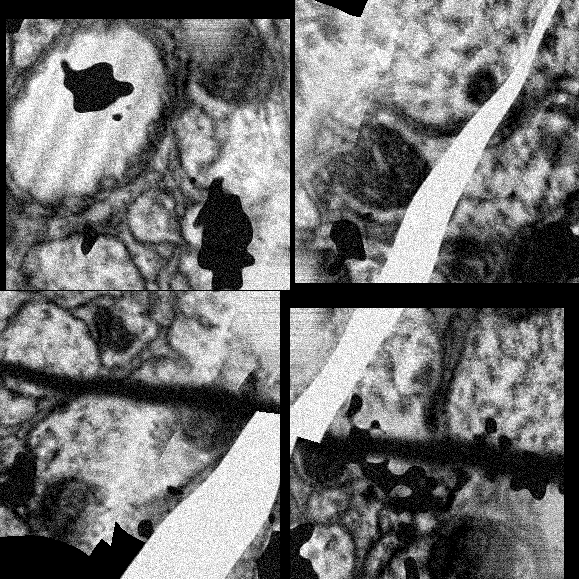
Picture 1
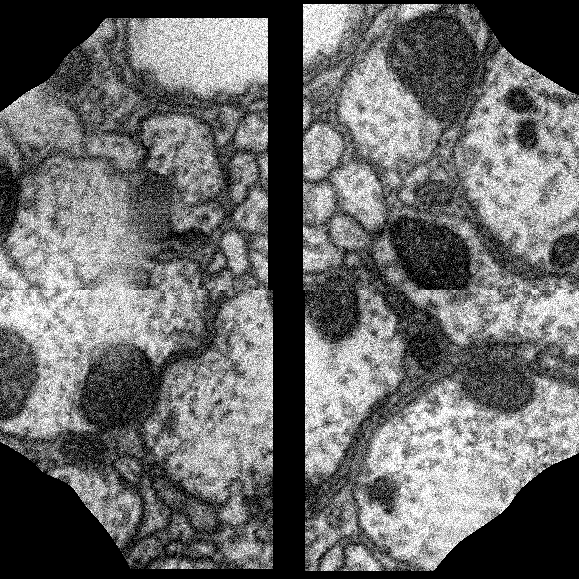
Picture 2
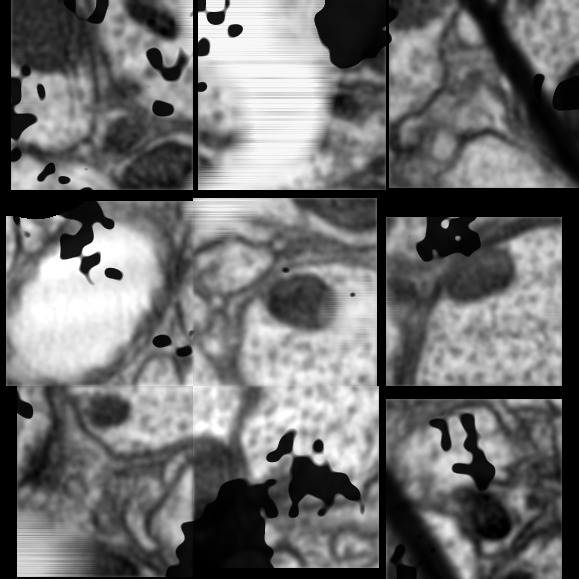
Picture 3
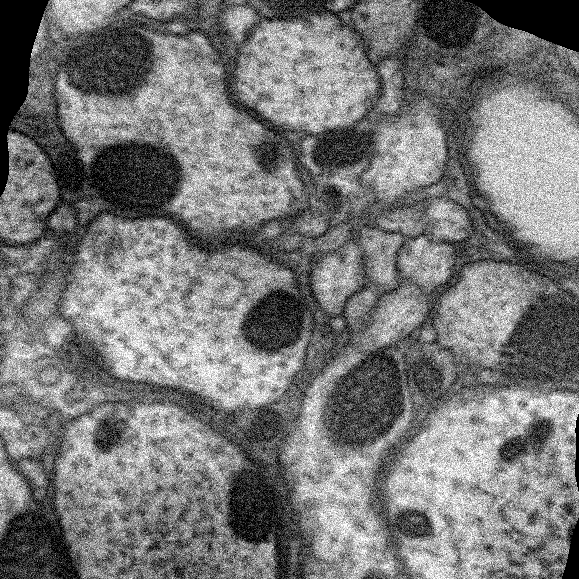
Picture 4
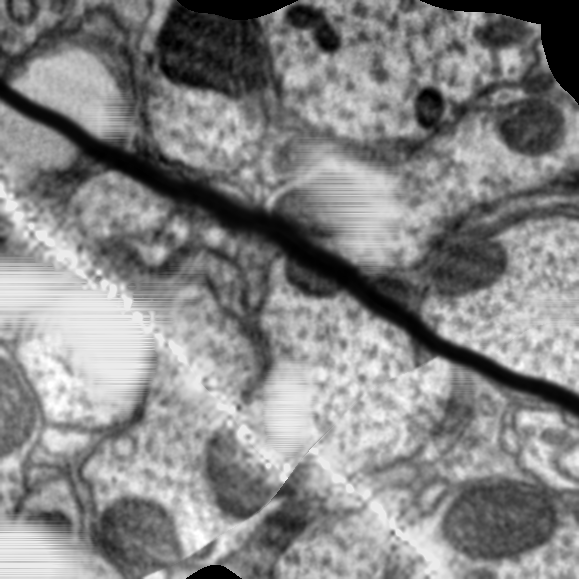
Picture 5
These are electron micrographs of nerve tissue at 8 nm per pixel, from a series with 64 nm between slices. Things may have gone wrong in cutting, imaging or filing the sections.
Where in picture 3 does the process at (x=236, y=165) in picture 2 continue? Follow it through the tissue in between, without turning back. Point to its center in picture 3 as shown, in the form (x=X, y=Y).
(x=541, y=433)

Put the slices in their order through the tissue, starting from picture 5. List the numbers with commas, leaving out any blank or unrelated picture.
5, 2, 4, 3, 1

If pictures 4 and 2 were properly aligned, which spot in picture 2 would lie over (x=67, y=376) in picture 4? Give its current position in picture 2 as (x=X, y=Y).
(x=315, y=519)

